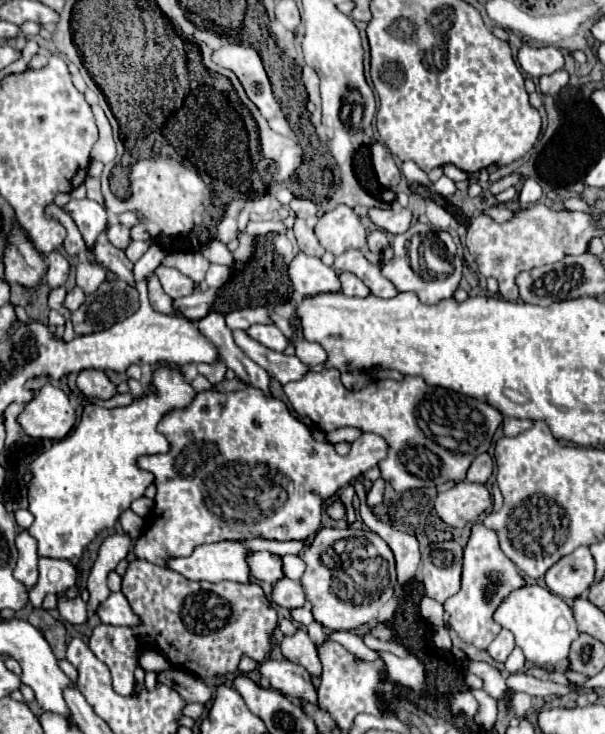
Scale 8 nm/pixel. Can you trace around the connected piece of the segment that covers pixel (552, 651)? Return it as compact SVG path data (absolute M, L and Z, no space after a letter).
M534 584L524 586L512 592L506 598L506 602L502 602L502 606L494 612L494 620L502 628L508 628L514 634L516 646L524 652L528 662L556 672L570 670L568 654L570 654L570 644L578 638L578 628L572 608L560 596Z

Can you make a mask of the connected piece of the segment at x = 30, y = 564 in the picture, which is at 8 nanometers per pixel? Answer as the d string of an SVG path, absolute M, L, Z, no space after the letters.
M22 530L16 536L18 546L18 564L14 570L14 576L30 590L38 580L38 554L36 554L36 540L28 534L28 530Z

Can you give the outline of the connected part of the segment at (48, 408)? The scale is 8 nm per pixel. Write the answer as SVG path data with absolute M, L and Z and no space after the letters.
M44 386L34 402L26 404L18 416L18 424L30 438L62 440L76 422L76 410L70 398L56 386Z

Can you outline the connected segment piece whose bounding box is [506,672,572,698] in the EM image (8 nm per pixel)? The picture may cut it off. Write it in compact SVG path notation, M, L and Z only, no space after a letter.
M516 672L516 674L510 674L506 678L508 686L516 692L526 692L530 696L564 696L568 694L572 688L570 686L562 686L562 684L556 684L556 682L544 682L544 680L538 680L534 676L528 676L524 672Z

